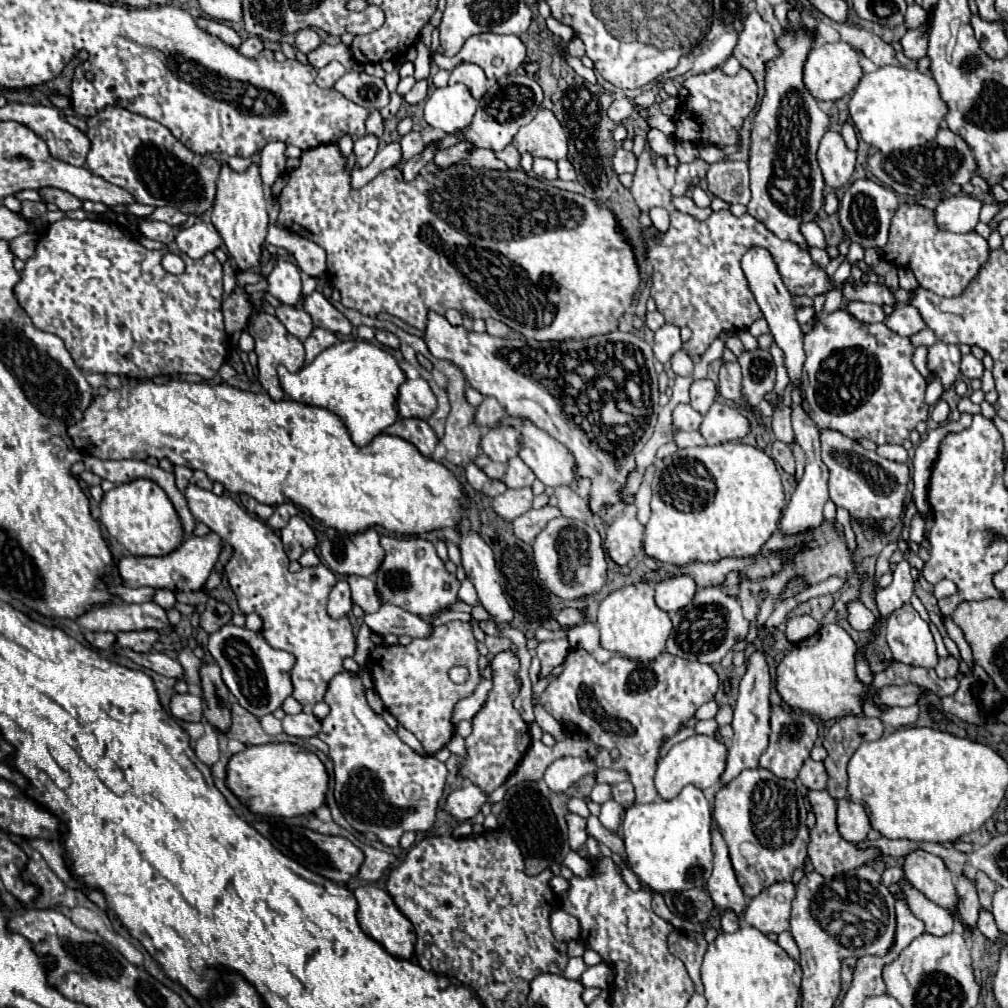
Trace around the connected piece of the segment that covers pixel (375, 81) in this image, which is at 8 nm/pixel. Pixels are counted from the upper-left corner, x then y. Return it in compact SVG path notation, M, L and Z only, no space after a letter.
M348 72L334 84L334 88L366 110L382 110L390 102L384 80L366 72Z

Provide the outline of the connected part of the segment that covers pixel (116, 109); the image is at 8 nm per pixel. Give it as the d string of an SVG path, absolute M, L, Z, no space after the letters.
M106 106L86 122L86 136L92 140L88 168L94 174L126 188L140 204L172 204L186 214L198 216L212 210L220 162L216 162L210 154L188 152L168 128L146 116L132 114L122 106Z

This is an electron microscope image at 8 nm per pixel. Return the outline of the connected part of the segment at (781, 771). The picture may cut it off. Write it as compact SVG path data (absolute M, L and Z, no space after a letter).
M772 706L770 716L770 744L760 756L760 766L766 770L772 770L778 778L790 778L794 780L802 768L802 764L810 758L810 750L818 738L818 724L812 714L800 708L788 708L788 706Z

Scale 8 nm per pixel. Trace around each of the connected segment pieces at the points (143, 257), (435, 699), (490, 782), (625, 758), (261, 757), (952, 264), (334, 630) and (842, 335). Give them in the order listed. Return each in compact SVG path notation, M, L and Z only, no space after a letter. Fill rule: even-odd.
M62 218L62 220L52 222L48 226L48 230L44 232L44 236L38 240L36 258L26 260L26 268L22 270L20 276L22 276L22 280L14 288L20 306L32 318L32 322L34 322L36 328L40 328L44 332L58 334L64 340L66 350L74 358L76 366L82 368L82 370L102 372L102 374L124 374L124 376L132 376L132 378L152 378L152 376L160 376L160 374L198 374L204 380L212 380L218 374L220 366L226 362L228 340L226 340L224 318L222 318L222 310L220 310L222 298L224 298L222 264L218 262L218 258L214 254L206 254L206 256L202 256L198 260L192 260L184 252L180 252L174 244L172 244L172 248L164 248L164 250L146 250L142 244L138 244L136 240L132 240L130 236L126 236L122 232L122 228L118 224L114 224L114 222ZM166 252L174 252L174 254L178 254L186 262L186 272L184 274L174 276L174 274L170 274L170 272L166 272L162 268L162 256Z
M446 622L434 628L434 634L426 640L412 640L408 646L376 646L370 652L368 668L374 678L374 690L382 698L384 708L402 722L422 744L422 756L432 756L442 750L454 736L456 728L452 722L454 706L462 698L468 698L472 690L476 690L476 682L480 682L478 670L478 646L468 622ZM454 664L464 664L470 670L470 678L464 684L454 684L448 678L448 668Z
M500 652L492 662L492 670L494 670L494 678L492 678L494 688L484 708L472 720L474 730L466 738L468 756L460 768L460 776L478 784L488 794L496 790L516 770L518 762L522 760L524 752L530 746L528 724L520 718L520 714L512 706L512 700L518 696L520 690L514 678L514 674L518 672L518 658L512 652Z
M576 648L568 652L564 670L550 680L548 688L540 698L540 704L558 722L570 726L572 732L580 732L588 736L598 746L598 752L592 758L598 768L628 772L636 792L636 802L656 802L658 794L654 786L654 772L656 772L662 744L670 736L674 736L680 728L684 728L686 722L696 714L696 710L714 698L718 688L720 688L720 680L710 664L688 662L668 652L662 652L652 662L638 662L638 660L614 654L608 662L600 664L584 648ZM614 748L620 752L620 758L616 762L610 758L610 750Z
M262 744L248 746L230 758L226 784L252 812L290 818L310 814L324 804L328 772L316 754L298 744Z
M902 202L890 222L890 238L884 248L878 250L880 258L896 268L910 270L918 284L932 290L938 296L956 296L968 288L968 282L976 278L984 262L988 262L990 246L978 232L954 234L938 228L936 212L916 202Z
M194 484L186 488L184 496L188 498L194 518L204 522L222 538L222 542L228 542L234 548L224 574L236 594L242 614L258 614L264 620L262 636L266 642L276 650L294 654L296 664L290 672L294 686L292 698L296 698L304 708L318 704L328 690L328 682L344 670L344 658L352 656L356 648L348 616L334 620L326 608L328 592L338 582L336 574L324 564L290 572L290 560L282 548L280 536L266 522L248 514L230 496L216 496L214 492Z
M836 310L818 320L818 324L804 336L806 362L802 370L800 392L804 394L804 412L818 424L818 428L832 428L852 440L868 438L876 444L904 444L918 422L928 418L928 404L924 402L926 378L914 368L914 346L910 338L894 334L886 324L858 324L846 310Z

